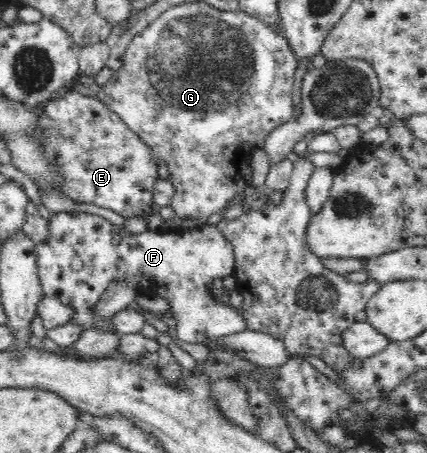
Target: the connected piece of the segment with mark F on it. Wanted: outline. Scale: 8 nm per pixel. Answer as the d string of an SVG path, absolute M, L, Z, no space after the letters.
M58 212L48 220L47 237L33 244L35 268L44 295L56 297L62 304L71 306L74 311L92 310L96 303L109 290L111 285L125 285L135 291L144 284L154 286L154 294L164 298L176 320L178 338L189 343L205 343L210 337L221 337L246 329L243 318L225 299L216 300L211 289L215 278L232 277L235 271L235 258L231 244L222 233L211 225L194 227L188 231L151 231L149 228L139 233L130 233L126 226L112 224L110 220L90 214L90 212Z

